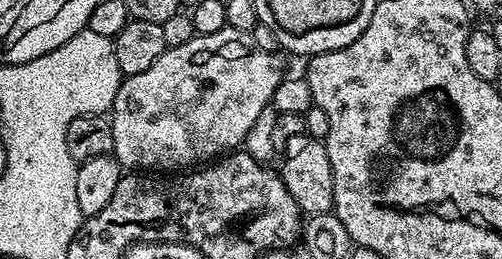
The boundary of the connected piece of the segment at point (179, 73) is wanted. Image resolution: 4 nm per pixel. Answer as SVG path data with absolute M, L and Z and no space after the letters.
M228 26L215 34L194 35L183 46L166 48L143 74L122 79L111 109L112 155L125 170L177 174L240 149L255 126L255 118L272 105L275 86L283 79L279 57L277 52L259 50L259 46L253 44L252 35Z

